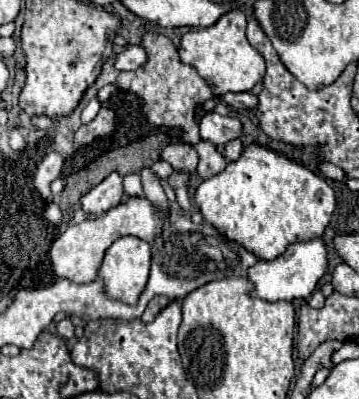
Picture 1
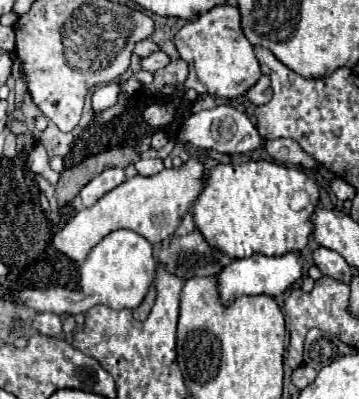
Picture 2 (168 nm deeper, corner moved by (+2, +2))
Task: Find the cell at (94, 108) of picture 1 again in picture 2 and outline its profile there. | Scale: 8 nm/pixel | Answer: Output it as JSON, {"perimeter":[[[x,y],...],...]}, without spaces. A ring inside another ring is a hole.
{"perimeter":[[[109,82],[101,88],[97,88],[93,92],[93,98],[91,98],[93,112],[103,112],[103,110],[115,106],[117,104],[117,94],[119,94],[119,86],[115,82]]]}

